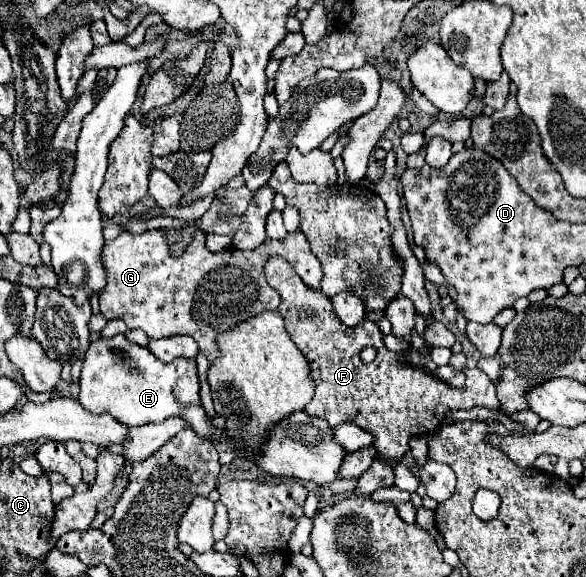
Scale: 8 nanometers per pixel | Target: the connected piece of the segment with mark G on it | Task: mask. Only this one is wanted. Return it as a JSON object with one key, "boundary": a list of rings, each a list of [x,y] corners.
{"boundary":[[[150,229],[140,235],[124,231],[108,241],[102,251],[108,283],[100,291],[100,313],[108,321],[122,319],[128,329],[140,329],[152,339],[190,335],[212,363],[218,357],[214,341],[220,333],[262,311],[278,309],[280,295],[270,289],[264,275],[268,257],[278,255],[292,261],[303,282],[320,289],[322,269],[302,231],[288,233],[286,239],[280,241],[266,239],[252,251],[230,247],[220,253],[210,253],[204,239],[204,233],[196,231],[194,241],[186,245],[182,255],[170,253],[170,241],[160,229]]]}

